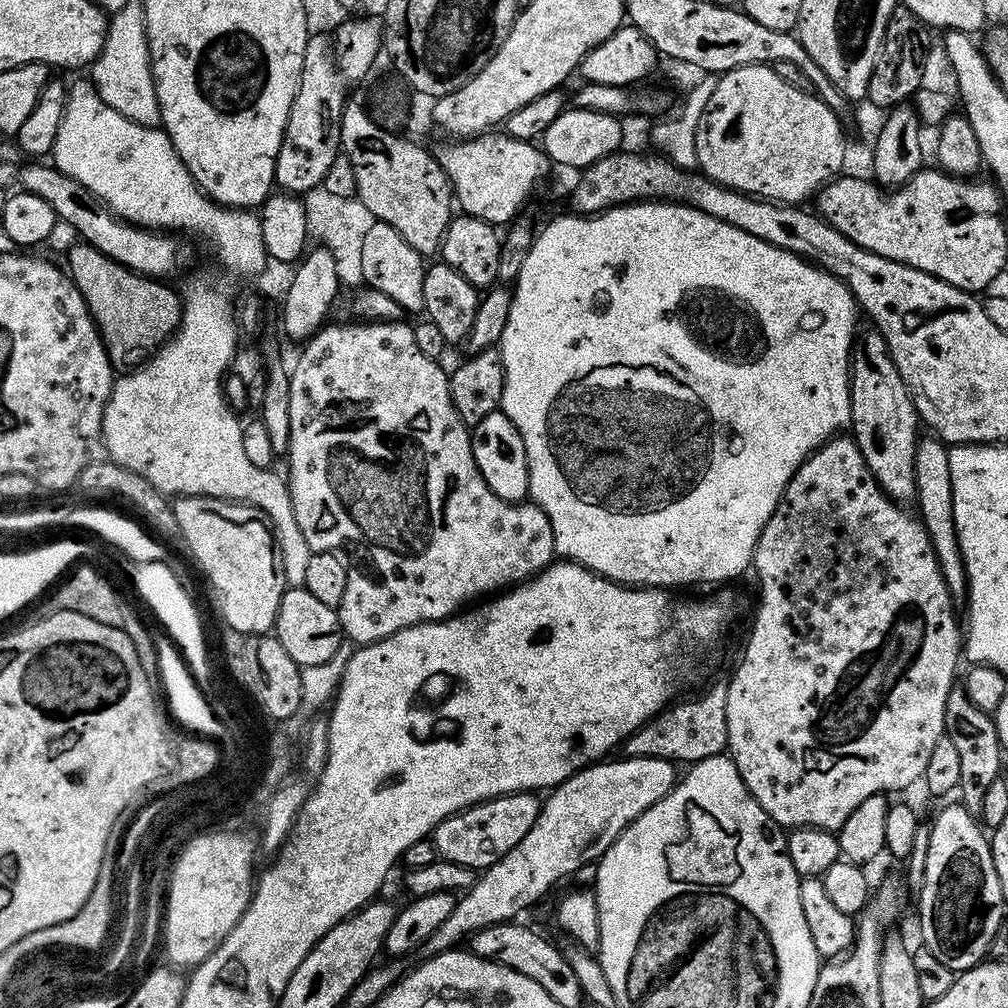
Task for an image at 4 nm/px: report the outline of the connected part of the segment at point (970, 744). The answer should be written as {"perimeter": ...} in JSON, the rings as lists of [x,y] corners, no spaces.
{"perimeter":[[[954,686],[947,696],[946,714],[944,715],[945,733],[957,747],[958,758],[961,759],[961,777],[958,794],[960,802],[971,817],[979,819],[982,810],[982,798],[990,788],[990,784],[1001,775],[1002,745],[998,738],[996,722],[993,717],[974,706],[963,687]]]}

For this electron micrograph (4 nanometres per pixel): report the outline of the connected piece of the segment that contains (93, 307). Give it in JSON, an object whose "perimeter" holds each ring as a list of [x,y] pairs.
{"perimeter":[[[83,242],[73,243],[66,259],[67,271],[88,303],[88,312],[117,373],[127,374],[141,367],[180,327],[182,296],[167,288],[167,283],[130,270]]]}

